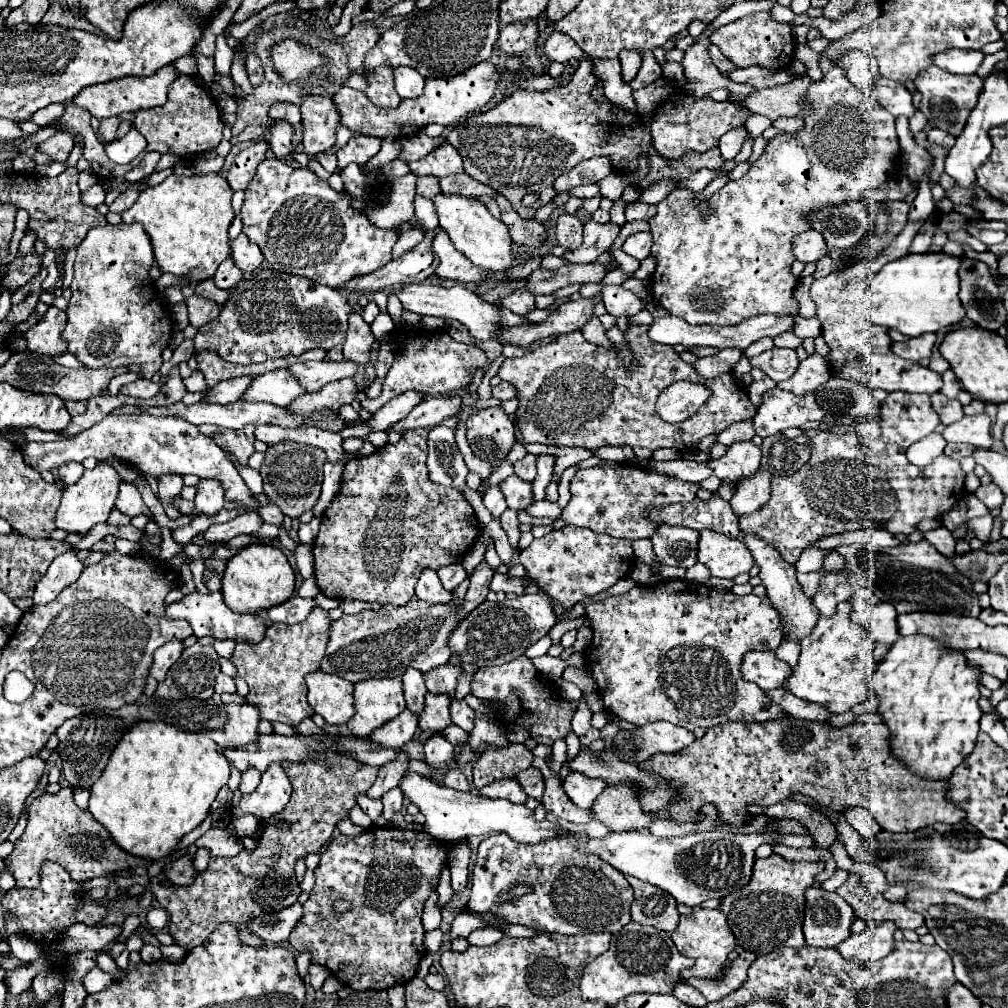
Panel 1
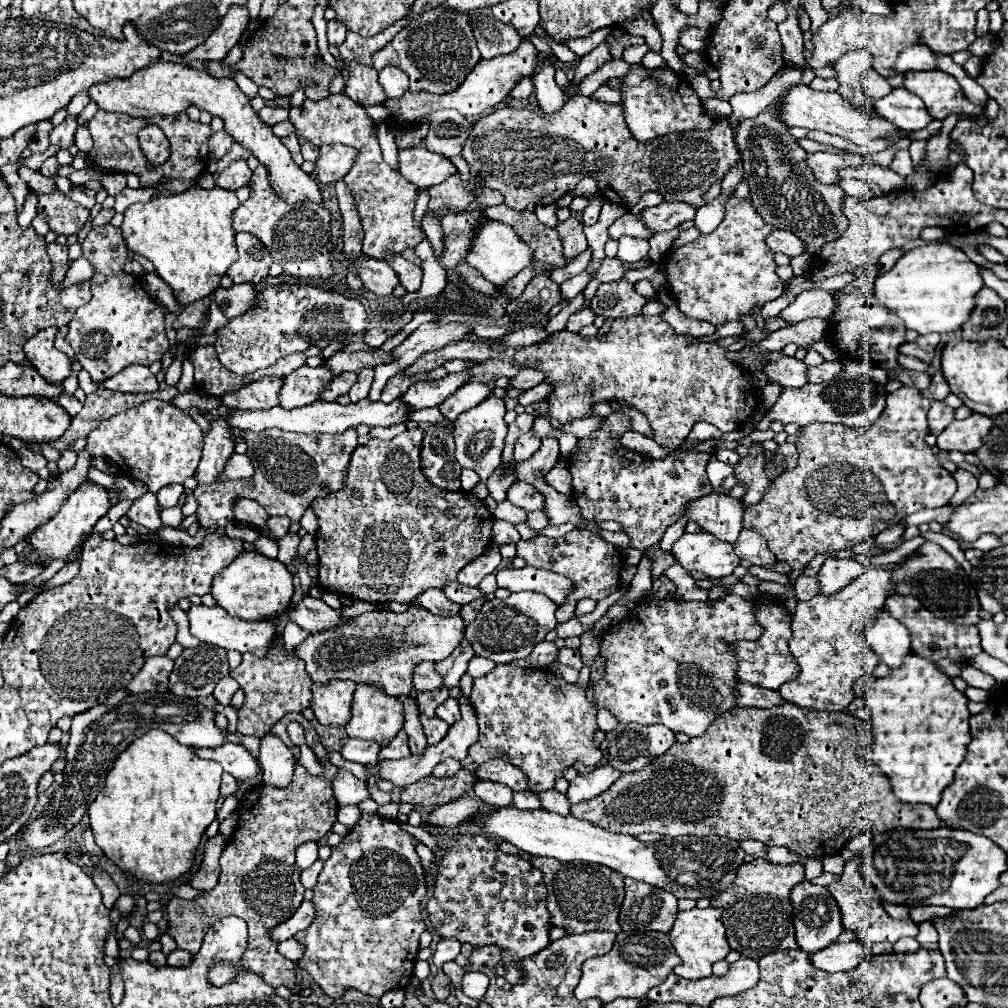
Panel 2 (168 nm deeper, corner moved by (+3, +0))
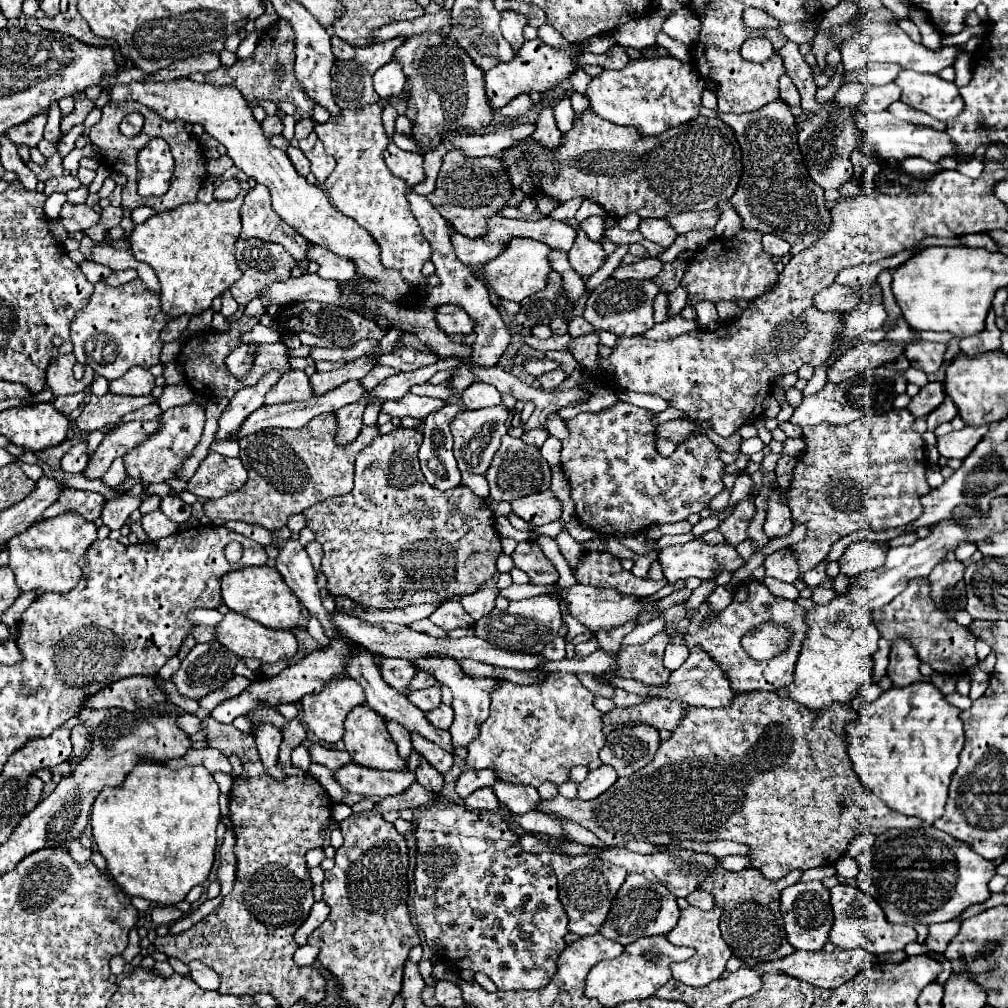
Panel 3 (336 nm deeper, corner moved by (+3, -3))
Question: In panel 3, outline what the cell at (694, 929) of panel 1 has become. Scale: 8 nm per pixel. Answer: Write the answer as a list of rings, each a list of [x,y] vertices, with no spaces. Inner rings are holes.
[[[688,907],[682,911],[678,925],[666,935],[666,939],[674,945],[692,947],[692,949],[696,949],[696,953],[682,963],[670,965],[676,981],[682,981],[684,985],[692,985],[692,987],[702,987],[702,985],[708,985],[710,981],[714,981],[722,975],[722,971],[726,969],[726,961],[732,957],[732,951],[720,935],[720,927],[718,927],[720,915],[722,915],[720,907],[714,907],[712,911],[700,911],[696,907]]]

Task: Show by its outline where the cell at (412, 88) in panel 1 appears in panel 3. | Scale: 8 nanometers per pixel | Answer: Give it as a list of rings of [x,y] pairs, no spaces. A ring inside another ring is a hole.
[[[396,61],[380,67],[380,71],[372,75],[372,79],[374,79],[374,91],[384,99],[400,95],[406,85],[406,77]]]

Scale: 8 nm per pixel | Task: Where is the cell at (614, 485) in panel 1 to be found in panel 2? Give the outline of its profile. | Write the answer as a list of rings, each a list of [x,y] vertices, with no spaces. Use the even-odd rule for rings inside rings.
[[[624,412],[604,416],[598,432],[578,438],[568,468],[572,474],[572,496],[580,506],[582,516],[596,522],[620,522],[632,540],[632,546],[644,552],[662,540],[666,528],[686,512],[688,502],[712,492],[706,464],[714,452],[688,452],[680,458],[668,456],[664,460],[654,460],[640,452],[632,452],[618,442],[628,430],[632,430],[632,422]]]

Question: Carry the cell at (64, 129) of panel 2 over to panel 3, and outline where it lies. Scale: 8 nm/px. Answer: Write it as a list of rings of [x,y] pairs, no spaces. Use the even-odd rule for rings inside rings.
[[[80,99],[80,101],[76,101],[74,111],[72,111],[68,117],[62,119],[62,135],[66,135],[74,125],[80,125],[80,123],[86,119],[86,115],[92,111],[92,107],[94,107],[94,103],[92,103],[90,99]]]

